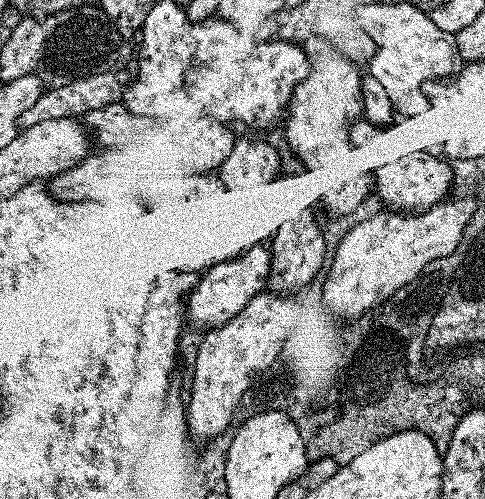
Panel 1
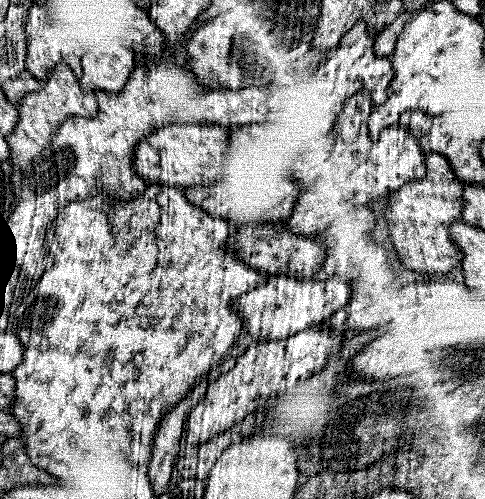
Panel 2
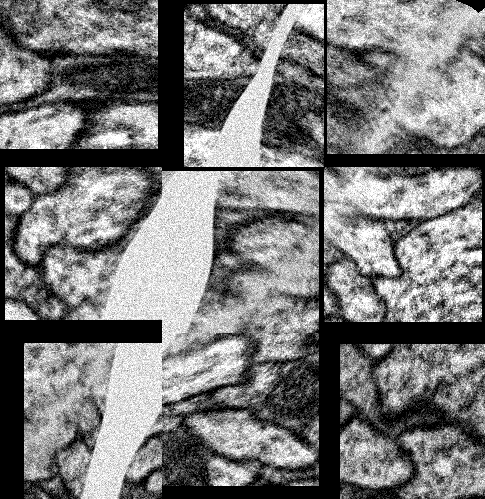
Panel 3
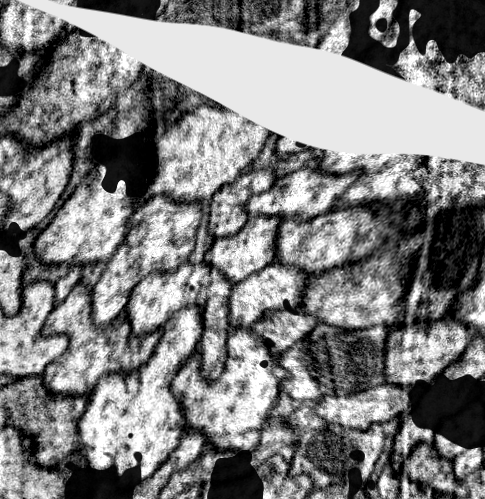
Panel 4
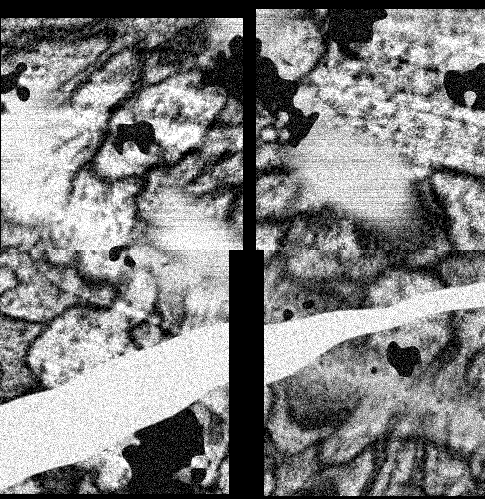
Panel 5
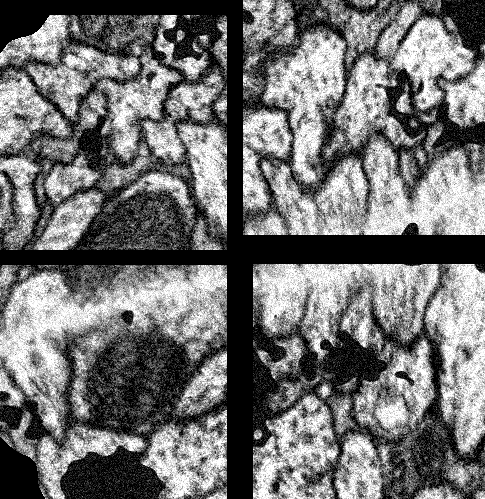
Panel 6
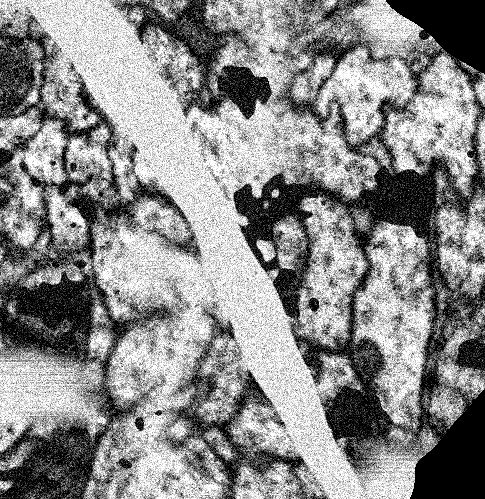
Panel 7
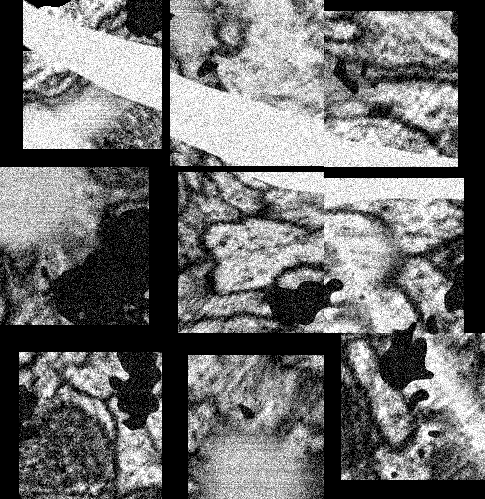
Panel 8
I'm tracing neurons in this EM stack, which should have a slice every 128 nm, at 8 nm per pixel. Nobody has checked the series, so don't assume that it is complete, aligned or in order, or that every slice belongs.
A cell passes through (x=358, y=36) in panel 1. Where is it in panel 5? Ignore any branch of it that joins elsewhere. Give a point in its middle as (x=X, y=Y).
(x=45, y=293)

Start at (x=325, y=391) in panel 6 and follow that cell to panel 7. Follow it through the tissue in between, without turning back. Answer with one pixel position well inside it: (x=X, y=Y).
(x=181, y=427)

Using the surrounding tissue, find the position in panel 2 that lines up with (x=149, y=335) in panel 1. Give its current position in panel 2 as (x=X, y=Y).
(x=220, y=307)

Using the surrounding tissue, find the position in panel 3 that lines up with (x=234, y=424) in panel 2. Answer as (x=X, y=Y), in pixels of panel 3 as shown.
(x=419, y=174)

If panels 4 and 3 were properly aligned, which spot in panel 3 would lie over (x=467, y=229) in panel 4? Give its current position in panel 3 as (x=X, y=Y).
(x=448, y=403)

